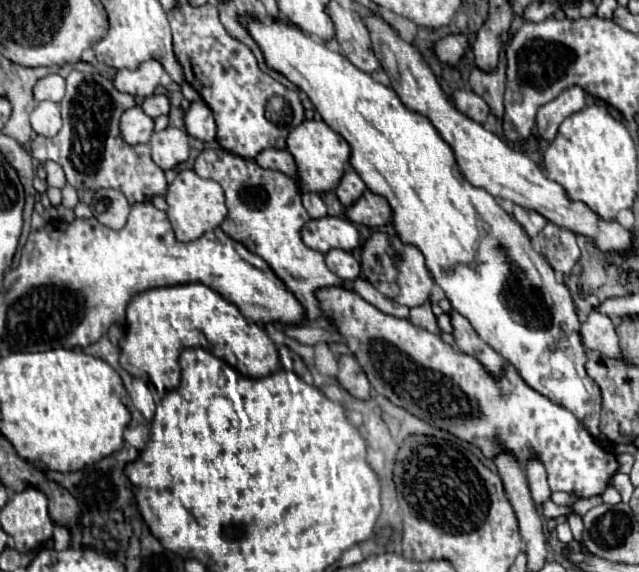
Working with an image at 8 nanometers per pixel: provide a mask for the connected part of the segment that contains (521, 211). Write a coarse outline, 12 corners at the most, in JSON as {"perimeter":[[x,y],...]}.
{"perimeter":[[515,206],[513,218],[529,238],[547,224],[541,214]]}

